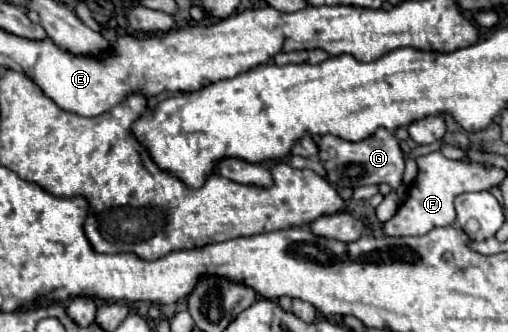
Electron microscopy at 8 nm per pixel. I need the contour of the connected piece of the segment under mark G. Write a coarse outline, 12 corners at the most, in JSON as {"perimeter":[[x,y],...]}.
{"perimeter":[[383,127],[359,143],[323,135],[335,187],[401,185],[405,157]]}

